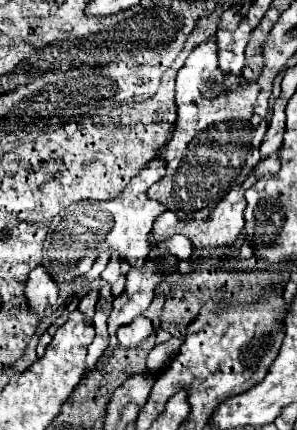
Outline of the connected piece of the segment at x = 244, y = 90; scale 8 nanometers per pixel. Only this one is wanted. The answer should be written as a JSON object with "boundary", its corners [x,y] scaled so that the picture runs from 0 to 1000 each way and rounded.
{"boundary":[[[727,84],[660,107],[593,177],[599,284],[579,326],[539,344],[566,405],[505,437],[498,456],[599,493],[613,512],[653,512],[700,502],[774,437],[815,428],[875,377],[869,344],[902,298],[902,284],[855,260],[869,214],[862,191],[734,158]]]}

